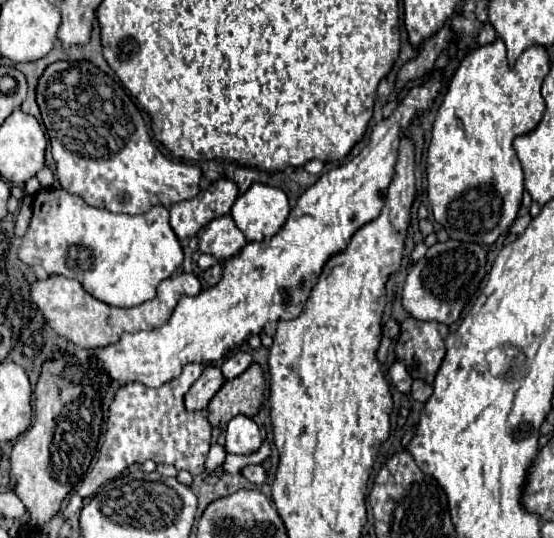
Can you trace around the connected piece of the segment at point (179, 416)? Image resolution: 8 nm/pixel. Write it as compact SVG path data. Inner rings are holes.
M189 363L183 367L183 373L177 379L167 381L163 387L151 389L141 383L129 383L121 387L109 407L103 445L76 486L76 493L83 499L91 498L97 487L121 475L129 465L143 463L147 459L173 465L175 469L185 469L193 477L201 475L205 471L203 463L211 445L211 425L207 421L207 409L185 409L185 393L199 379L201 371L201 363Z

